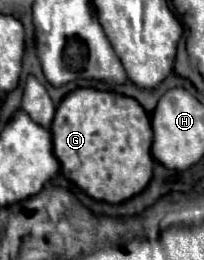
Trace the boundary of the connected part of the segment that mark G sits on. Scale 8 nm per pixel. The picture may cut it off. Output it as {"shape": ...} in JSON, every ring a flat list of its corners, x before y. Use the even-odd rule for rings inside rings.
{"shape":[[76,89,58,105,50,131,54,137,54,155,62,165,64,177,80,185,90,197,122,203,148,185,154,167,150,153,152,127,148,113,136,99,112,91],[96,163,108,167,102,171,84,171,94,169]]}

